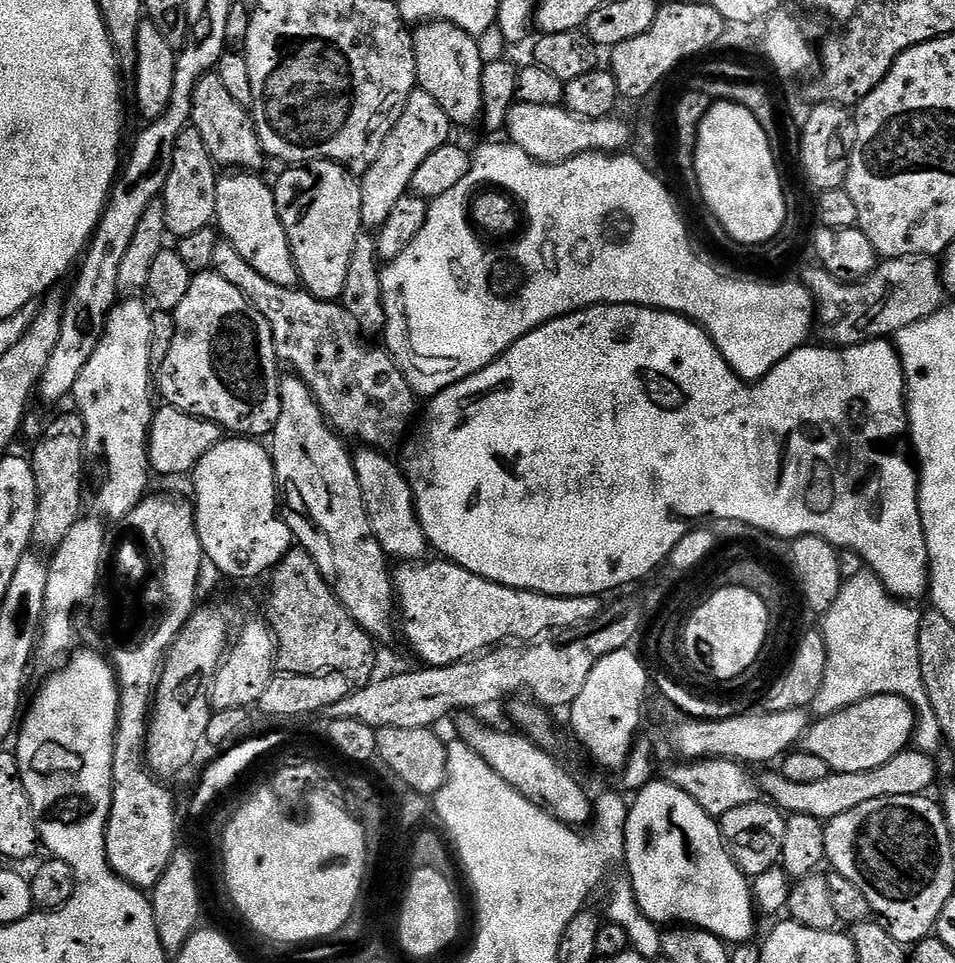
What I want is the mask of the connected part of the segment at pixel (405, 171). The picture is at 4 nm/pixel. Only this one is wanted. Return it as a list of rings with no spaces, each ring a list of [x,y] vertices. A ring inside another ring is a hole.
[[[419,90],[410,94],[403,114],[384,139],[384,145],[378,158],[359,177],[362,194],[360,223],[365,229],[379,230],[384,225],[386,218],[390,218],[390,210],[394,210],[398,198],[409,195],[412,179],[418,171],[418,166],[422,166],[422,162],[426,162],[426,158],[430,158],[434,150],[449,143],[451,136],[448,135],[452,131],[454,131],[452,121],[442,110],[442,106],[438,106],[438,102],[430,98],[430,94]]]

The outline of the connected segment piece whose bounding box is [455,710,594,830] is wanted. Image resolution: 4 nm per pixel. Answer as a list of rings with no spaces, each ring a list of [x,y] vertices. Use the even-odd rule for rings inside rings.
[[[468,710],[461,711],[455,717],[455,735],[463,744],[470,746],[470,750],[474,750],[474,754],[478,754],[478,758],[482,758],[482,762],[486,762],[486,766],[490,766],[490,770],[506,782],[506,786],[518,790],[518,794],[540,809],[543,815],[552,816],[570,828],[580,830],[583,824],[588,826],[593,823],[593,797],[588,797],[587,790],[564,769],[562,761],[555,760],[544,746],[519,731],[499,732],[496,728],[487,728],[476,716],[479,715]]]

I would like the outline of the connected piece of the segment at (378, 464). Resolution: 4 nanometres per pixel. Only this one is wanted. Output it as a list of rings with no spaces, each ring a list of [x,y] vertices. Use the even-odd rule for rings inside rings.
[[[361,447],[352,457],[352,465],[358,474],[358,486],[362,486],[362,498],[366,514],[385,556],[396,562],[420,562],[429,555],[430,545],[424,536],[416,513],[416,500],[403,467],[391,460],[383,451]]]

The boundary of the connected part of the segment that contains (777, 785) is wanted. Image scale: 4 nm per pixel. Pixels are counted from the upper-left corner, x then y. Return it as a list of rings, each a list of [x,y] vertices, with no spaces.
[[[905,750],[894,754],[890,762],[882,762],[882,766],[874,766],[874,770],[862,770],[858,774],[829,771],[822,782],[790,782],[790,778],[778,770],[764,770],[758,776],[758,783],[761,793],[788,816],[806,814],[827,822],[838,818],[838,814],[846,814],[846,810],[854,810],[854,806],[862,806],[862,802],[870,802],[870,798],[925,795],[929,791],[927,788],[936,780],[936,762],[924,752]]]

